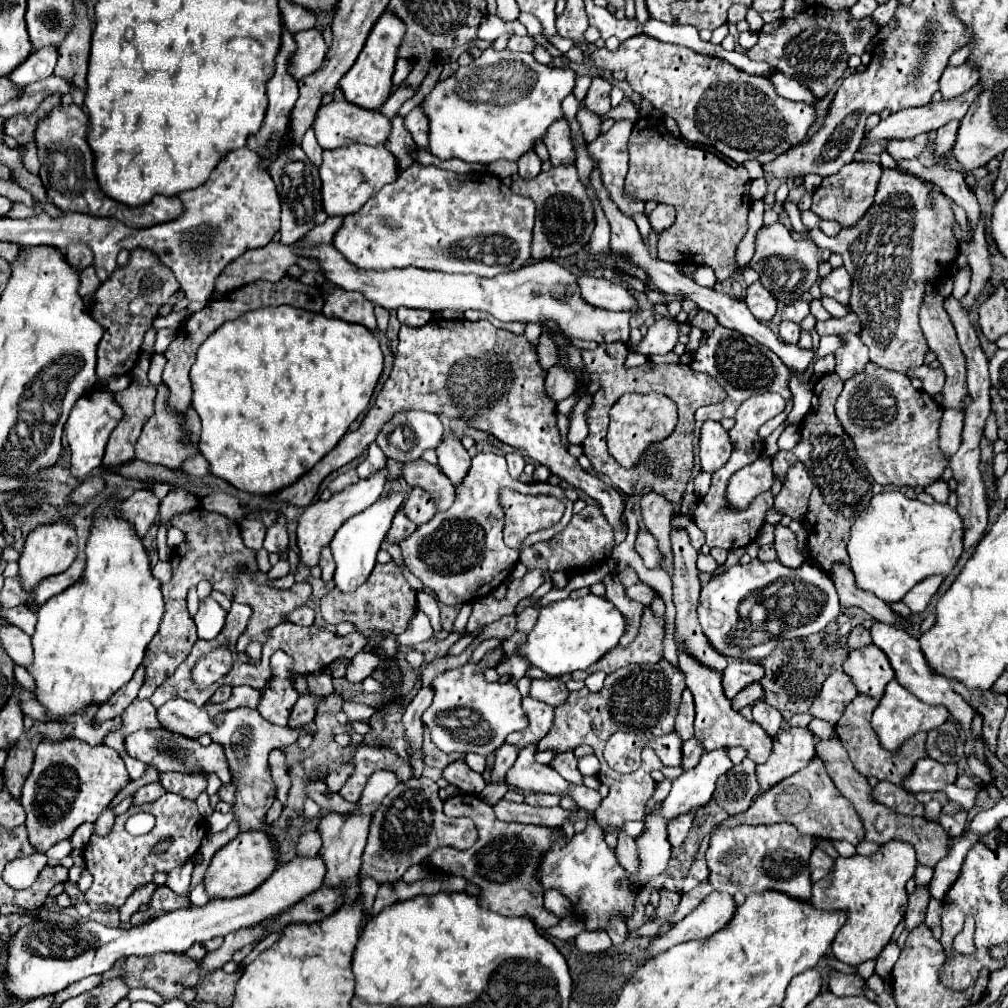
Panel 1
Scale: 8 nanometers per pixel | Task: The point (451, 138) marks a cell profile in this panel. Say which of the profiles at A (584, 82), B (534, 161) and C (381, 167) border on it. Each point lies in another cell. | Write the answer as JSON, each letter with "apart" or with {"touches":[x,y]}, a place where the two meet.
{"A":{"touches":[574,84]},"B":{"touches":[523,153]},"C":"apart"}

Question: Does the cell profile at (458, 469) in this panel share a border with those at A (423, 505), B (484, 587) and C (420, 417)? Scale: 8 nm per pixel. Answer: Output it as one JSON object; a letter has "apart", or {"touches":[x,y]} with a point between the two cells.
{"A":"apart","B":{"touches":[465,471]},"C":{"touches":[438,442]}}

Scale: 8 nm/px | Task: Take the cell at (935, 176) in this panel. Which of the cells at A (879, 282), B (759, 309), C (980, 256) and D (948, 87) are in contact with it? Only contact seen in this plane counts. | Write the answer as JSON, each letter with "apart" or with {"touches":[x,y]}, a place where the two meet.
{"A":{"touches":[918,176]},"B":"apart","C":{"touches":[975,227]},"D":"apart"}

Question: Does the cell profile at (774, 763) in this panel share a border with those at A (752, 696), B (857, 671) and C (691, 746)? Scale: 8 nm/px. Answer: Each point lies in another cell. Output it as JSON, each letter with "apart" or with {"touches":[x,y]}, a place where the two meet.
{"A":"apart","B":"apart","C":"apart"}

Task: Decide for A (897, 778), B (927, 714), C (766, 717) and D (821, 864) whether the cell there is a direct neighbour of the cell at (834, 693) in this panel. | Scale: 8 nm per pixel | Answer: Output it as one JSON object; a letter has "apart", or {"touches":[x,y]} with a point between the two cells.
{"A":{"touches":[844,709]},"B":"apart","C":"apart","D":"apart"}

